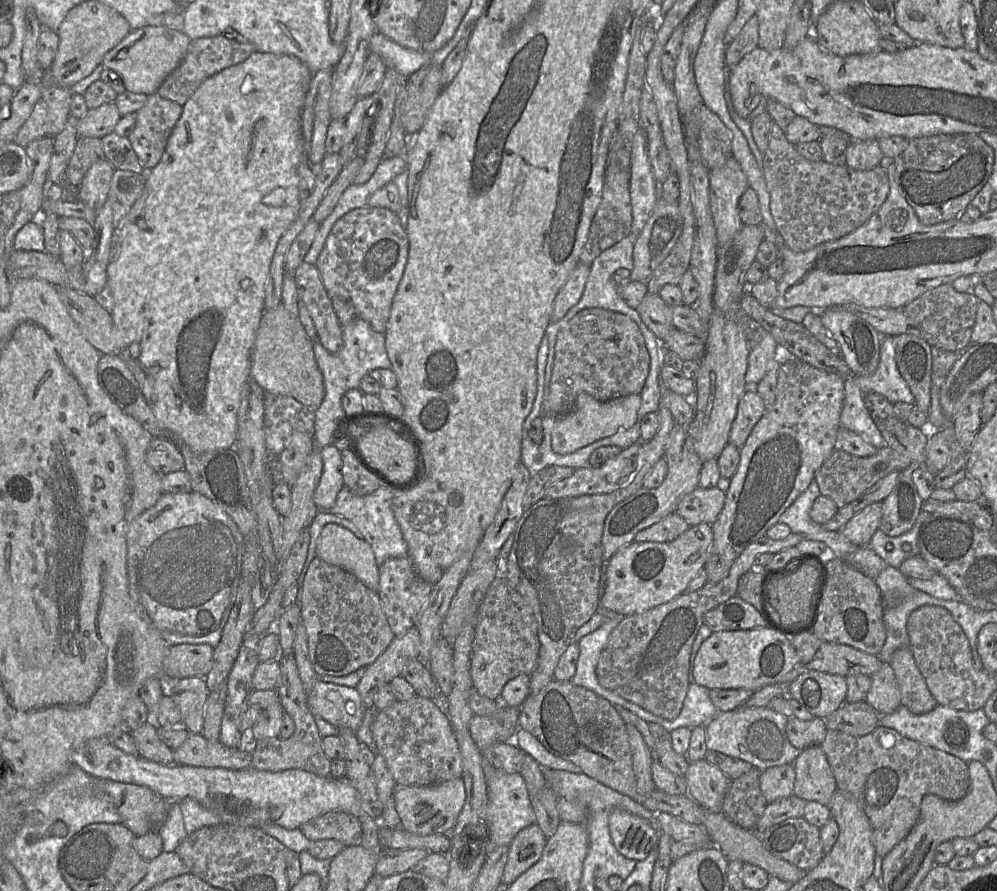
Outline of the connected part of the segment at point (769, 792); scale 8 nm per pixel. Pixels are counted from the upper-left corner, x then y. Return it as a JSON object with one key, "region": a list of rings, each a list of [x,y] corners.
{"region":[[[793,764],[769,767],[761,771],[759,785],[768,803],[793,794],[795,775]]]}

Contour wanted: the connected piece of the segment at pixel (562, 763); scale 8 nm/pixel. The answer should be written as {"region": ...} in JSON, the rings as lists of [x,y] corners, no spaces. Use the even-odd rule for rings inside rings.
{"region":[[[518,728],[511,740],[523,752],[530,754],[543,768],[565,770],[572,773],[582,772],[576,764],[552,754],[535,736],[523,728]]]}

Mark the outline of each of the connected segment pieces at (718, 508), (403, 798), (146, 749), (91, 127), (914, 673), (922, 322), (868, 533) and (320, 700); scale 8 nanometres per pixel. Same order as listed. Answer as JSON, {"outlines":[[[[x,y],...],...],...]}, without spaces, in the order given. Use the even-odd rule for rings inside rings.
{"outlines":[[[[697,487],[680,501],[676,513],[690,527],[701,523],[712,525],[720,515],[726,502],[726,493],[719,488],[702,489]]],[[[462,777],[428,786],[397,785],[394,802],[401,820],[401,827],[418,835],[450,834],[465,802]]],[[[148,721],[136,729],[132,734],[138,753],[141,757],[169,765],[174,764],[173,749],[171,749],[159,736],[155,721]]],[[[114,102],[88,109],[76,123],[78,136],[101,139],[115,130],[120,118],[121,114]]],[[[910,646],[897,649],[891,656],[890,665],[901,692],[901,704],[912,713],[924,714],[939,704],[928,689]]],[[[943,284],[926,291],[901,309],[932,347],[954,351],[971,343],[979,301],[974,294],[958,292],[951,284]]],[[[875,502],[856,513],[840,532],[857,546],[868,546],[874,533],[880,527],[882,502]]],[[[318,679],[307,694],[307,703],[315,717],[326,719],[337,728],[348,728],[356,732],[367,709],[356,687],[322,679]]]]}

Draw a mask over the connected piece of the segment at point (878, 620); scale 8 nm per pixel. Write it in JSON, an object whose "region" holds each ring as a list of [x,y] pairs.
{"region":[[[840,558],[827,563],[828,578],[813,633],[819,639],[878,655],[886,640],[882,593],[874,579]]]}

